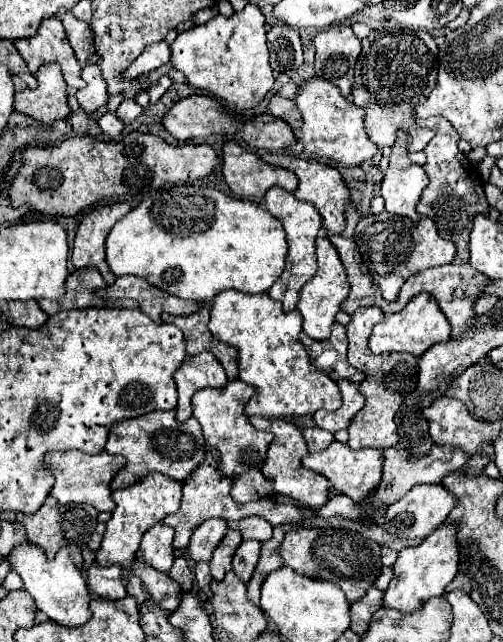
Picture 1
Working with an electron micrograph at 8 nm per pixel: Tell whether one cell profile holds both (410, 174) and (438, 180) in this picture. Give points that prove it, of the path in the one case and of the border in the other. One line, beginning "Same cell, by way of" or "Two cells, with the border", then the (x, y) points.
Two cells, with the border (420, 216), (420, 213), (417, 211), (417, 203), (421, 198), (423, 189), (429, 184), (429, 178), (423, 167)

